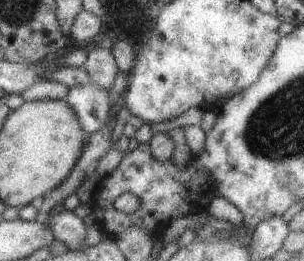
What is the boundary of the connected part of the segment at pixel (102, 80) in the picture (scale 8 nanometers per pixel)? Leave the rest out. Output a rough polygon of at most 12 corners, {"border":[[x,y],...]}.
{"border":[[109,49],[87,53],[89,82],[108,89],[118,71]]}

